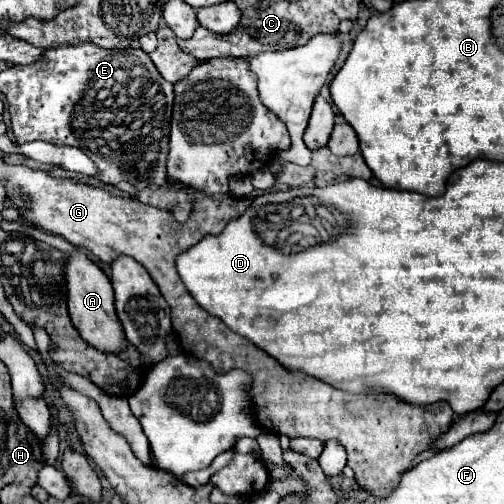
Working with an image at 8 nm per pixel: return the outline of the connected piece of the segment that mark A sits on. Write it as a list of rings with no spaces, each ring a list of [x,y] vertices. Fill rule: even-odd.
[[[82,252],[68,256],[66,264],[66,280],[68,280],[68,310],[74,328],[80,336],[96,350],[108,354],[120,354],[126,350],[128,340],[124,336],[124,328],[116,316],[114,308],[114,290],[108,276]]]

